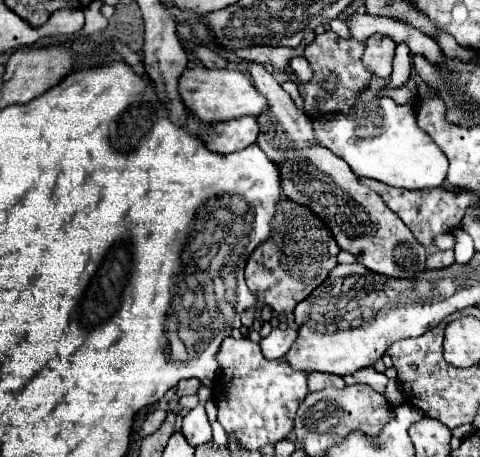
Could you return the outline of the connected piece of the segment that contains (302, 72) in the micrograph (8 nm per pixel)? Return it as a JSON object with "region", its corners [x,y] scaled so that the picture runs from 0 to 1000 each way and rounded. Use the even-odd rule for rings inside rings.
{"region":[[[633,123],[613,127],[613,131],[604,136],[604,149],[613,153],[613,162],[617,162],[629,179],[642,179],[646,166],[650,166],[650,149],[646,149],[646,140],[633,131]]]}

